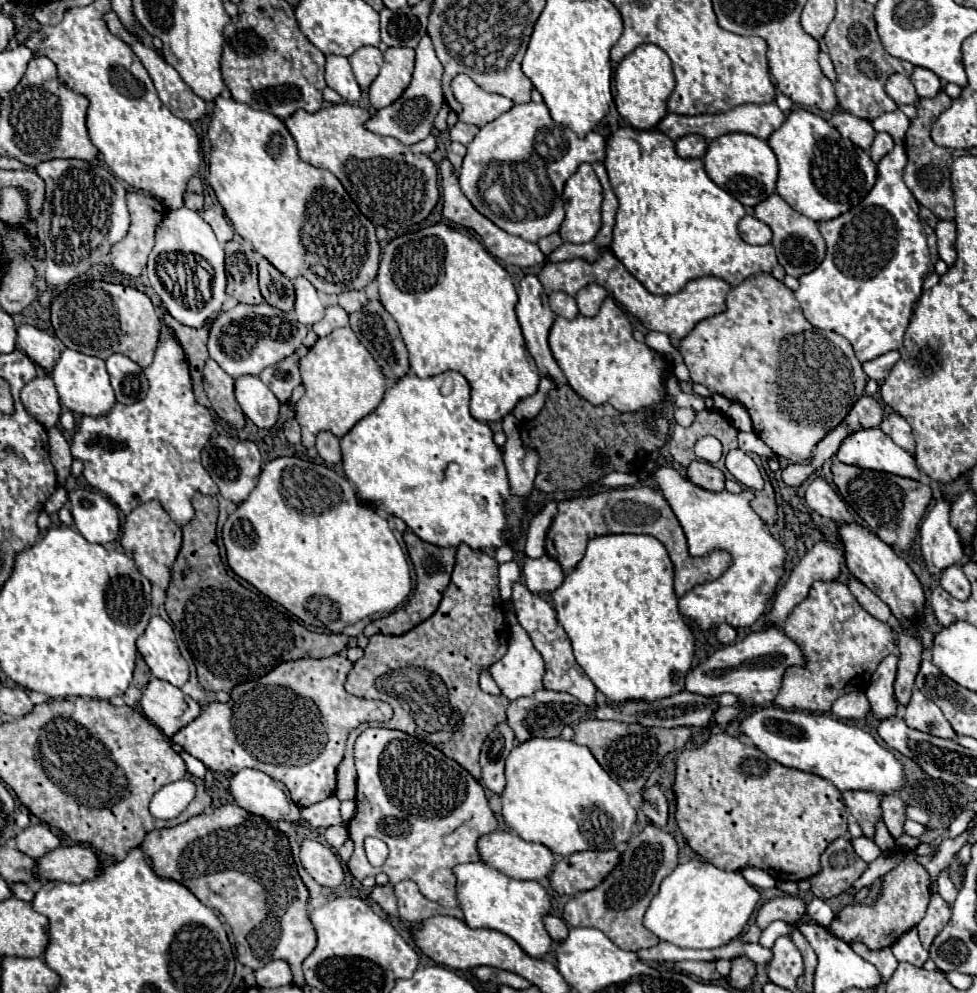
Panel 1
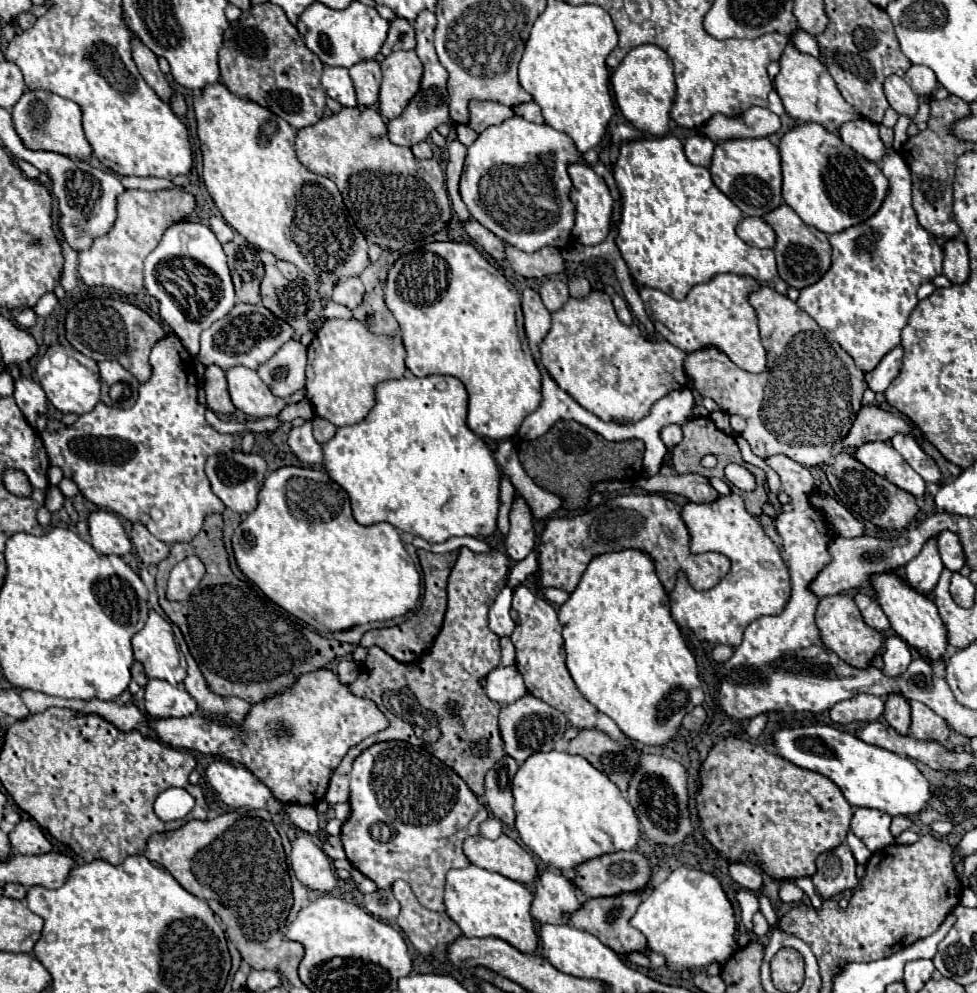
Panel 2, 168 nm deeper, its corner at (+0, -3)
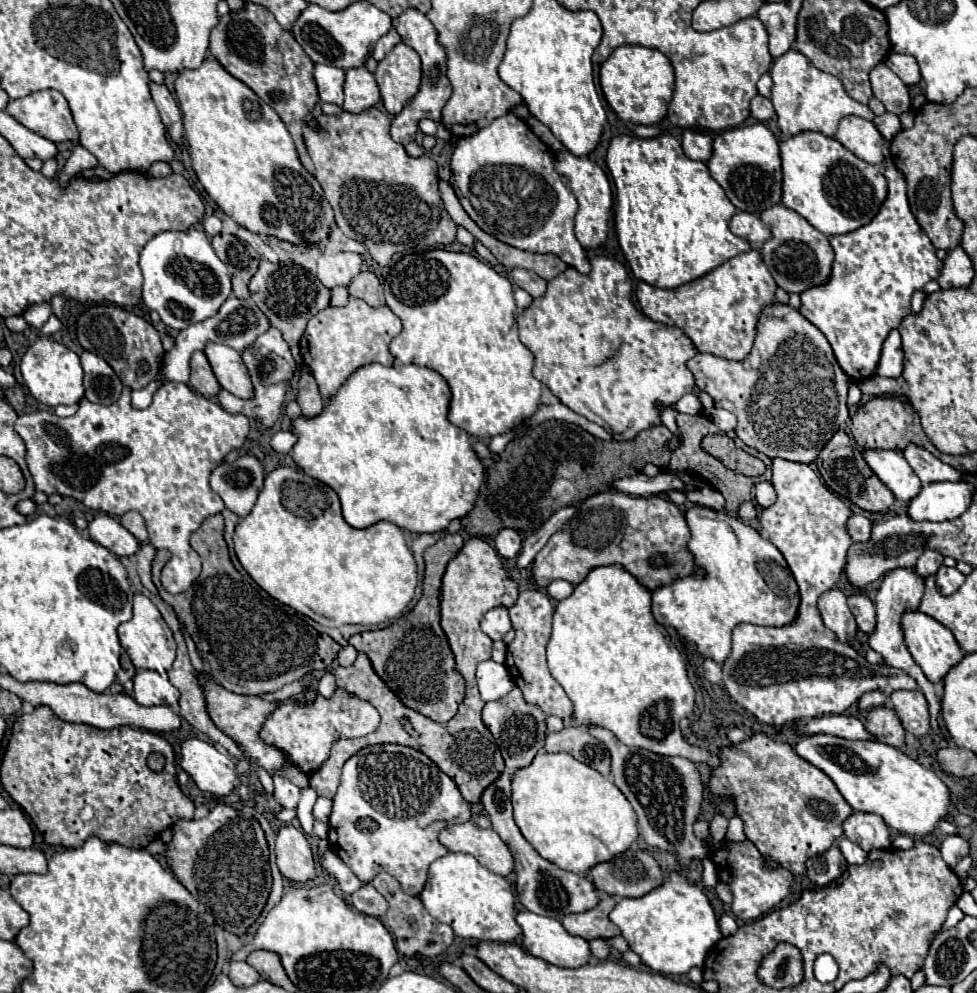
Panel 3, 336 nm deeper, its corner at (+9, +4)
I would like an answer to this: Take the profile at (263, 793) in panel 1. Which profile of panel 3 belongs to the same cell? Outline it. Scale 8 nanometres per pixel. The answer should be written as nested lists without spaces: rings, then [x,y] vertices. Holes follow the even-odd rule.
[[[200,739],[184,741],[180,749],[180,765],[202,791],[226,797],[236,789],[238,773],[234,759],[210,743]]]

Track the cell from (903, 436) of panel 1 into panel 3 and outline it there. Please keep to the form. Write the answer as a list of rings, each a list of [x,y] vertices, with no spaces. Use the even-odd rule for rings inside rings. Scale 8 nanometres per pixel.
[[[914,443],[906,445],[902,455],[924,485],[934,483],[934,481],[958,481],[960,479],[960,473],[954,467],[942,463],[930,451],[926,451]]]

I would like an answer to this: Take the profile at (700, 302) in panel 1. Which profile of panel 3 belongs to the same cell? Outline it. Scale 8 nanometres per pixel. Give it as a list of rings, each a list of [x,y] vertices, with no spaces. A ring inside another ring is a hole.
[[[752,249],[728,259],[696,281],[680,285],[676,291],[658,289],[640,281],[636,295],[646,317],[668,327],[682,329],[700,353],[712,353],[722,359],[742,361],[752,349],[756,321],[762,305],[774,303],[774,289],[774,277],[770,277],[770,271],[762,263],[760,253]]]

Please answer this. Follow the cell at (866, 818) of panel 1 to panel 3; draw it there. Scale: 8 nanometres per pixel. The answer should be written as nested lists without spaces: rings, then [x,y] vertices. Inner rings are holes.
[[[854,811],[844,821],[844,835],[860,845],[864,851],[872,849],[890,849],[888,825],[876,813],[858,813]]]

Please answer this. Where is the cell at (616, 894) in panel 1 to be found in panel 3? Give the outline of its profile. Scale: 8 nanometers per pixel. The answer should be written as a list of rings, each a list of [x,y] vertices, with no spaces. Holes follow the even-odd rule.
[[[602,895],[600,903],[586,913],[570,913],[562,919],[562,925],[568,933],[584,937],[584,939],[612,939],[620,935],[620,929],[608,919],[608,913],[614,909],[616,899],[610,895]]]

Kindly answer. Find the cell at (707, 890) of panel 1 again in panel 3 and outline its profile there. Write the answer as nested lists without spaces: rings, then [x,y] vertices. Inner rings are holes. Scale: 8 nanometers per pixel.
[[[670,871],[664,883],[636,899],[620,899],[610,919],[620,927],[630,949],[654,971],[684,975],[692,967],[702,967],[708,951],[722,939],[718,917],[700,885],[694,885],[680,871]]]

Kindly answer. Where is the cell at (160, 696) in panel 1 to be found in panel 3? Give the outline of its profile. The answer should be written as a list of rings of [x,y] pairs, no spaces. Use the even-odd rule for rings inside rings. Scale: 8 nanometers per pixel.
[[[140,669],[134,675],[134,699],[140,705],[176,705],[180,691],[156,671]]]

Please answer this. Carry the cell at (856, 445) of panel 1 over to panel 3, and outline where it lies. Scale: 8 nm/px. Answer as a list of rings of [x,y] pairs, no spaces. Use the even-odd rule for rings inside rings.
[[[864,449],[866,463],[878,479],[894,493],[896,499],[910,501],[920,491],[920,481],[910,469],[900,451],[894,449]]]

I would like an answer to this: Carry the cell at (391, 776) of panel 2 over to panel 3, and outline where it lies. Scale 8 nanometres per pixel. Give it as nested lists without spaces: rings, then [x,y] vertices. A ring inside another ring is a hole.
[[[370,745],[354,753],[342,767],[340,785],[332,801],[334,807],[328,821],[330,849],[362,883],[370,883],[380,871],[386,871],[400,881],[408,895],[414,897],[420,897],[432,861],[448,855],[448,849],[438,841],[438,833],[448,825],[448,821],[470,819],[470,803],[464,801],[456,783],[422,751],[404,745]]]

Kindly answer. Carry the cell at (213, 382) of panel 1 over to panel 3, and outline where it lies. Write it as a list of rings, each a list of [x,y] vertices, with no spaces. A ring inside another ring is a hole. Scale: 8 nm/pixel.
[[[196,351],[196,353],[192,355],[190,365],[192,365],[190,387],[192,387],[196,393],[204,395],[204,397],[216,397],[222,387],[220,387],[220,383],[218,383],[218,379],[216,379],[216,375],[214,375],[214,371],[212,371],[206,355],[204,355],[202,351]]]

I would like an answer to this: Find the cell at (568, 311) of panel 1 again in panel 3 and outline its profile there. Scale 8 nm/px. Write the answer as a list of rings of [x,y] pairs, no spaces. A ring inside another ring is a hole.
[[[512,269],[512,279],[518,287],[522,287],[524,291],[528,291],[532,297],[542,297],[542,293],[546,293],[546,285],[548,281],[538,277],[534,271],[528,269]]]

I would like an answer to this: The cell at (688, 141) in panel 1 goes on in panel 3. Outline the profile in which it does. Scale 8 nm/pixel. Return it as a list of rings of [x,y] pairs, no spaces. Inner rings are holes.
[[[686,129],[682,133],[682,149],[690,159],[708,161],[708,157],[712,155],[712,137],[702,131]]]

